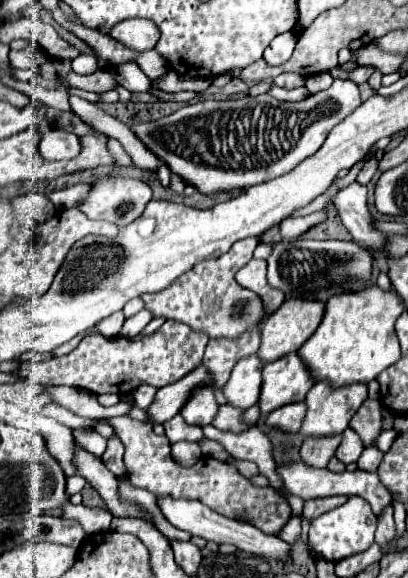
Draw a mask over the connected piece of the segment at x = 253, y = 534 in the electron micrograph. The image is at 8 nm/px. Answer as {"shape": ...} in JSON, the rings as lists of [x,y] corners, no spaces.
{"shape":[[[156,497],[156,503],[158,503],[160,513],[166,517],[166,521],[170,521],[176,529],[182,529],[182,531],[186,531],[190,535],[200,535],[206,541],[214,541],[214,543],[230,543],[230,545],[234,545],[234,547],[238,547],[238,549],[242,549],[246,553],[260,555],[260,557],[266,557],[266,559],[282,561],[288,555],[290,545],[284,543],[282,539],[278,539],[274,535],[266,535],[260,529],[256,529],[254,525],[248,525],[248,523],[240,523],[236,519],[222,517],[222,515],[214,513],[212,509],[208,509],[206,505],[202,505],[200,501],[172,499],[172,497]]]}

